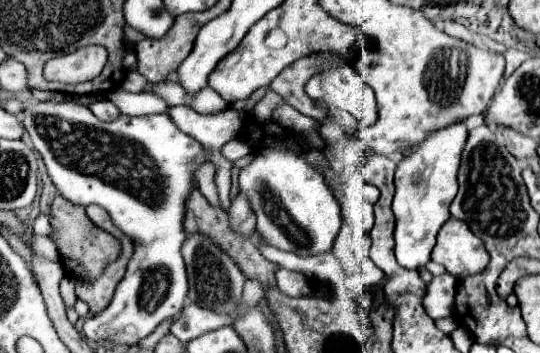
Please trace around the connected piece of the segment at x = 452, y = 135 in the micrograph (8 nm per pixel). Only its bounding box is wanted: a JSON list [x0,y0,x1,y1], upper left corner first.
[392,123,466,269]

